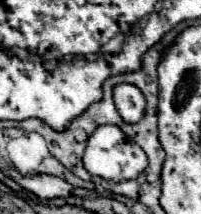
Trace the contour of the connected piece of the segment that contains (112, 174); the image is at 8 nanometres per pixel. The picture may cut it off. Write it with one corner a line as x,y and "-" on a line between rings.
103,125
103,127
97,127
95,133
87,141
87,149
85,149
85,155
83,155
83,165
91,175
113,181
113,183
119,183
119,181
137,179
137,175
141,171
145,171
145,167
147,167
147,155
133,139
125,137
119,127

